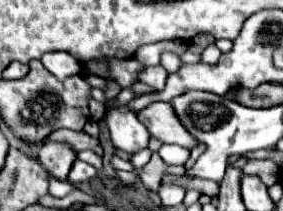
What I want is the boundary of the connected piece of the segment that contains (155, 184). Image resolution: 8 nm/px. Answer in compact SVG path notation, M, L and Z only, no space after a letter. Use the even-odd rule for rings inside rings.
M154 151L151 155L150 161L146 167L142 167L140 171L140 179L142 179L142 185L148 187L148 191L156 191L160 189L160 179L164 173L174 173L174 175L184 175L186 168L184 166L170 167L166 165L160 155Z

